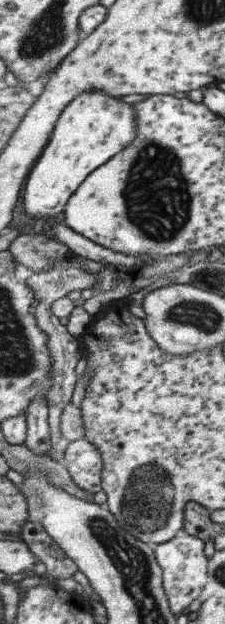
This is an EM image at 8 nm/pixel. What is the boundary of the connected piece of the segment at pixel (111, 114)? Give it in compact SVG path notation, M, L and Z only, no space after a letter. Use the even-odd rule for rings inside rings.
M100 89L82 91L77 97L72 98L72 101L66 104L66 107L58 115L48 141L34 161L34 167L31 167L30 174L26 178L27 184L24 184L24 193L22 194L22 205L26 215L35 221L41 218L52 221L58 213L63 212L67 199L87 176L114 154L126 148L134 138L136 138L134 103L122 102L120 97L108 95Z

